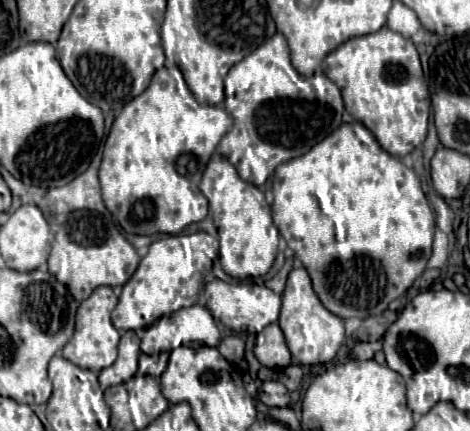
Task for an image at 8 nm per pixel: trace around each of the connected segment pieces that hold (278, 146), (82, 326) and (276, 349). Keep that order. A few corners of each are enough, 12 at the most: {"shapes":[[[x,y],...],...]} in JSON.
{"shapes":[[[275,33],[223,79],[217,151],[263,185],[341,125],[333,81],[301,97]],[[99,287],[77,309],[63,357],[99,373],[117,359],[117,295]],[[271,323],[257,337],[255,357],[275,371],[291,365],[283,331]]]}

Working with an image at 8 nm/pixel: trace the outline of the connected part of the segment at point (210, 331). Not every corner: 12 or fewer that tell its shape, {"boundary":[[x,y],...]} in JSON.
{"boundary":[[179,309],[143,329],[141,352],[217,347],[209,309]]}

